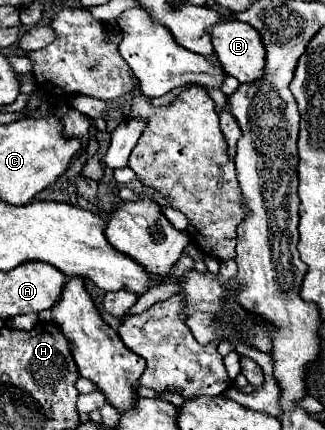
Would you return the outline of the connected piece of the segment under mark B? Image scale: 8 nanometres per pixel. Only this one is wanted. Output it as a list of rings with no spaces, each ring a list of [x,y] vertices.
[[[226,20],[214,24],[208,34],[226,74],[238,82],[252,82],[264,74],[264,46],[252,26]]]

